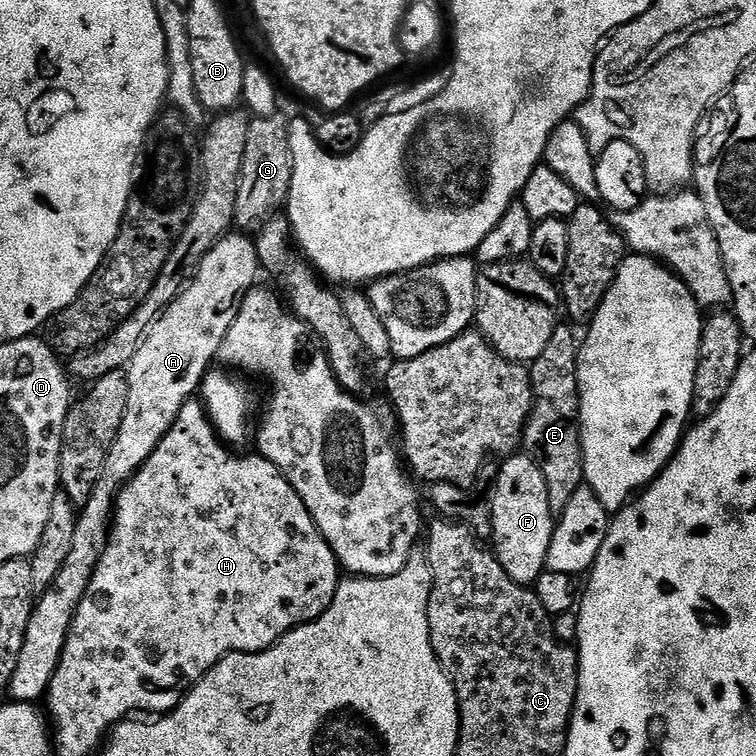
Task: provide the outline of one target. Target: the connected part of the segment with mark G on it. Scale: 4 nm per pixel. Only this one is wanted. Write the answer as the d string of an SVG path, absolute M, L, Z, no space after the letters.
M275 114L255 117L250 123L250 135L246 137L246 158L242 158L234 224L237 229L248 234L255 233L263 226L264 221L277 215L285 207L288 198L292 177L292 151L288 137L289 121L283 120L281 116Z

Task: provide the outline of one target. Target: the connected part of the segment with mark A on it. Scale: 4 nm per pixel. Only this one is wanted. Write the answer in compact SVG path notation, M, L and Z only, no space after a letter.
M247 235L223 236L210 254L202 258L198 274L179 298L152 323L142 346L138 346L138 354L134 354L126 369L130 402L126 406L126 414L122 414L118 438L114 438L114 446L110 446L102 478L98 478L94 494L90 494L88 501L79 509L74 526L74 547L70 549L66 563L62 565L62 570L58 570L58 578L54 578L49 588L43 589L30 614L22 654L18 654L18 666L14 666L14 674L6 689L15 703L36 704L47 697L48 687L64 653L74 614L86 594L86 586L90 586L90 578L108 539L121 488L132 479L146 458L154 454L158 442L166 438L185 402L201 391L205 376L220 355L222 338L226 338L226 330L230 330L234 322L237 305L257 283L256 275L261 275L261 272L256 245Z

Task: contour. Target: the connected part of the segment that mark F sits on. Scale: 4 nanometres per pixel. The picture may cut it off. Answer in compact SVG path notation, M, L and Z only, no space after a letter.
M513 454L503 461L496 485L490 491L492 502L491 547L496 561L514 582L535 585L548 567L548 551L554 527L550 510L550 494L546 494L546 478L531 455Z

